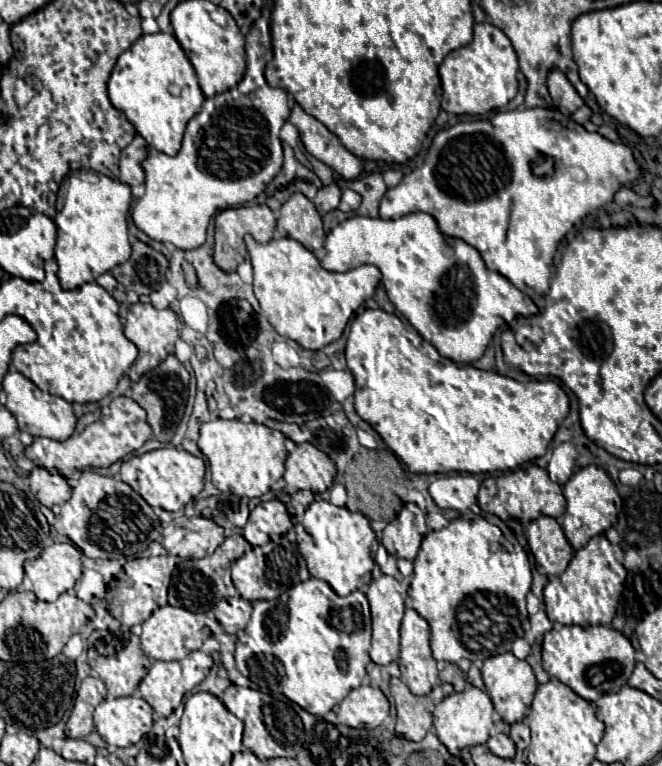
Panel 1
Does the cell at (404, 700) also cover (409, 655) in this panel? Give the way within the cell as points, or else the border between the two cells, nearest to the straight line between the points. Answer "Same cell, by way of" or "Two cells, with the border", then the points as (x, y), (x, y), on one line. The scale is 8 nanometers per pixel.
Two cells, with the border (400, 678), (409, 687), (409, 690), (417, 696), (429, 694), (435, 686), (442, 683)

